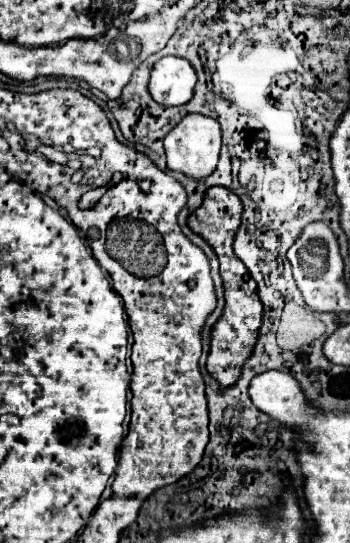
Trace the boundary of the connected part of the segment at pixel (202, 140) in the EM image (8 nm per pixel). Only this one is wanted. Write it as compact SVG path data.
M188 114L184 116L164 138L164 148L166 148L166 158L168 158L168 168L184 172L186 176L192 176L196 180L206 178L208 174L214 172L218 164L218 154L220 154L220 124L204 114Z

